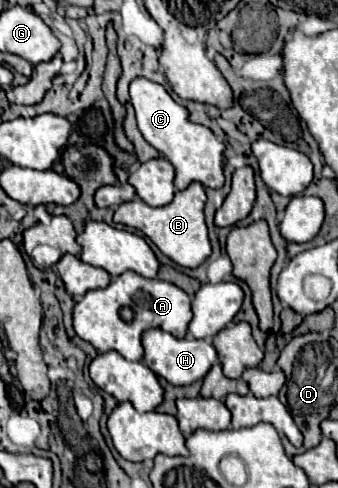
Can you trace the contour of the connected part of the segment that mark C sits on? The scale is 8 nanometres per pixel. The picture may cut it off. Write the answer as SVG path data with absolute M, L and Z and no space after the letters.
M146 78L132 80L130 98L132 98L132 106L136 110L138 128L140 128L142 136L160 154L164 154L170 160L170 164L176 168L174 184L178 190L188 188L192 182L202 182L208 188L222 188L224 186L224 174L222 174L224 144L206 126L192 124L188 120L186 108L176 104L160 84L150 82Z

